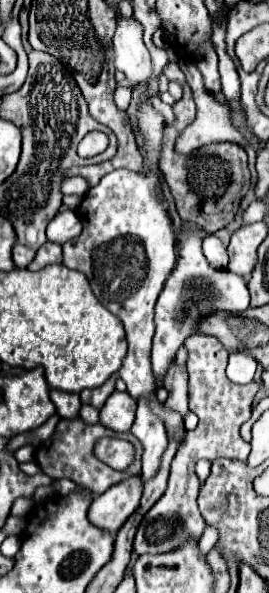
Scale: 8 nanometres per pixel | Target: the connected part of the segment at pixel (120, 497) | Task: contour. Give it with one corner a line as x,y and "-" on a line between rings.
132,477
110,487
102,495
94,497
88,509
90,523
98,529
116,533
124,525
124,521
132,515
132,511
140,505
140,495
142,495
140,477

